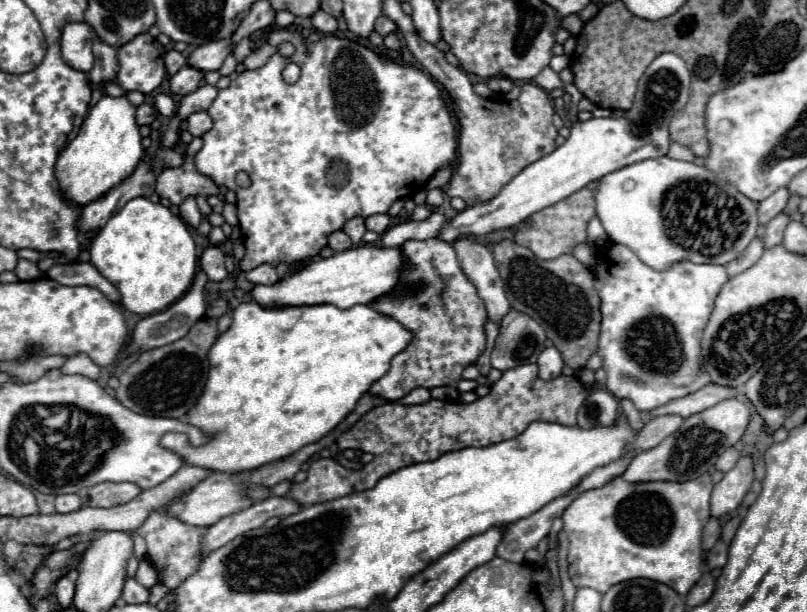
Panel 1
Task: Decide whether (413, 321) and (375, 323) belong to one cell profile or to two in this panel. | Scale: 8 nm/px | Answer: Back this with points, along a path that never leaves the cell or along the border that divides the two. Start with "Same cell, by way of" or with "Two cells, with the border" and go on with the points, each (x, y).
Two cells, with the border (369, 305), (376, 313), (390, 316), (400, 323), (402, 327), (412, 332), (412, 340), (408, 343), (408, 346), (392, 359), (390, 369), (381, 378)

